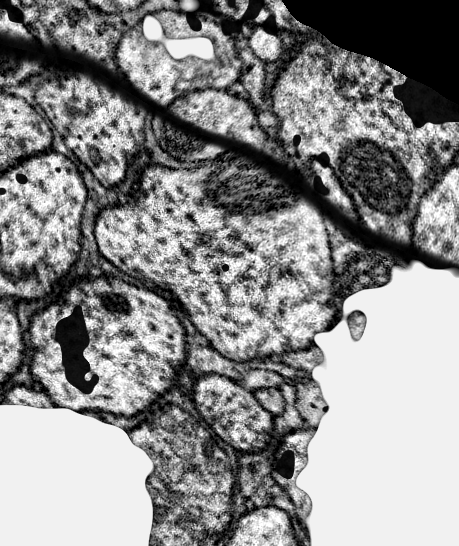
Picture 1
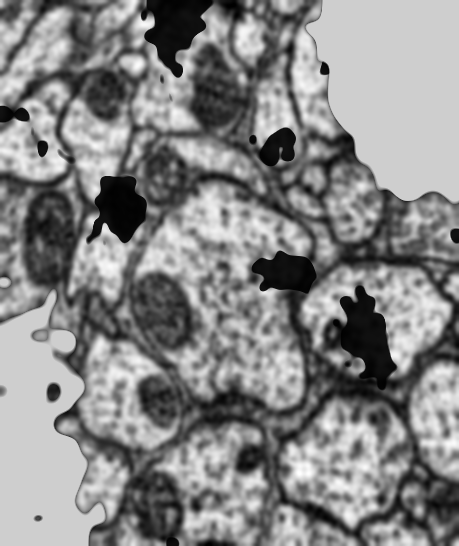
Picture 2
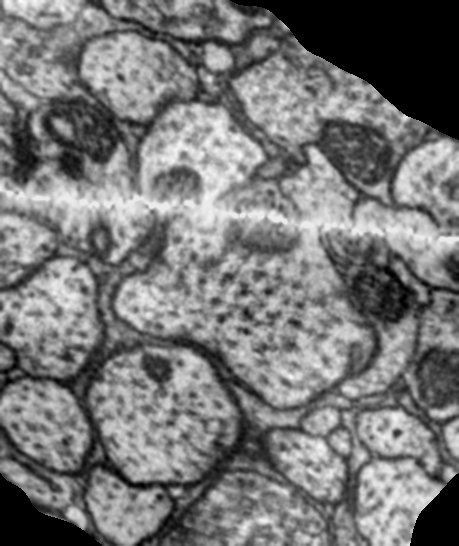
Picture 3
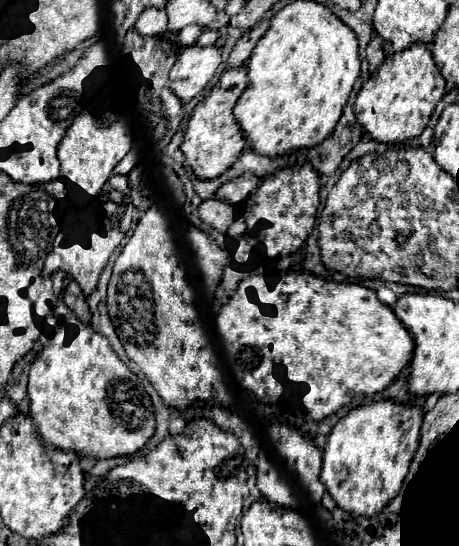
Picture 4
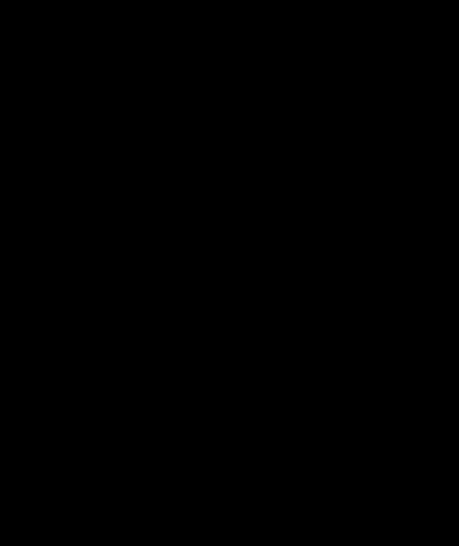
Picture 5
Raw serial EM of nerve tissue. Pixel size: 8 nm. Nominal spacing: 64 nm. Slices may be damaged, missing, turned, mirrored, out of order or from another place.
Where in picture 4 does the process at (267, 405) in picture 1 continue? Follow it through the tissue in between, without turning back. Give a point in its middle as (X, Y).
(236, 192)

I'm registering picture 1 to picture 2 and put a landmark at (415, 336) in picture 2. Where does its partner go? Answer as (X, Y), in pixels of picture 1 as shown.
(56, 363)

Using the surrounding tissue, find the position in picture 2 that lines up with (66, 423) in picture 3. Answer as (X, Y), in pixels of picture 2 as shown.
(437, 390)

